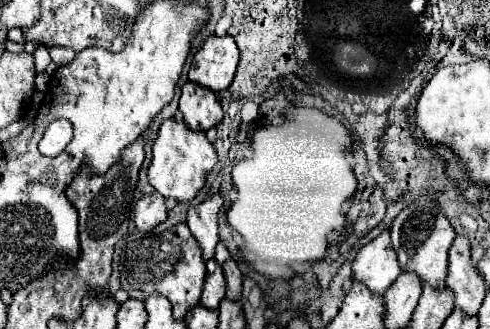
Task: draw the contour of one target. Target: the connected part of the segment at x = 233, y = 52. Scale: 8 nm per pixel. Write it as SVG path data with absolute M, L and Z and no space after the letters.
M209 36L201 50L193 56L189 82L205 86L213 92L229 88L239 62L239 48L231 36Z

